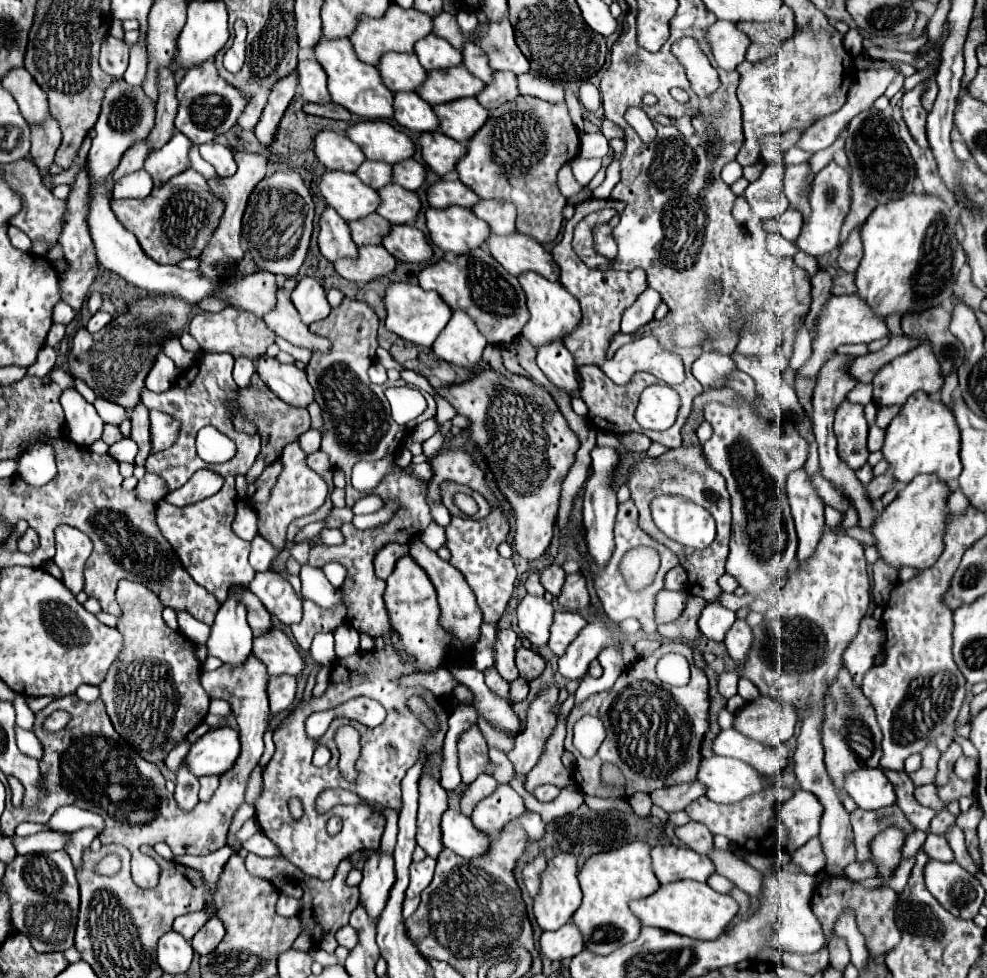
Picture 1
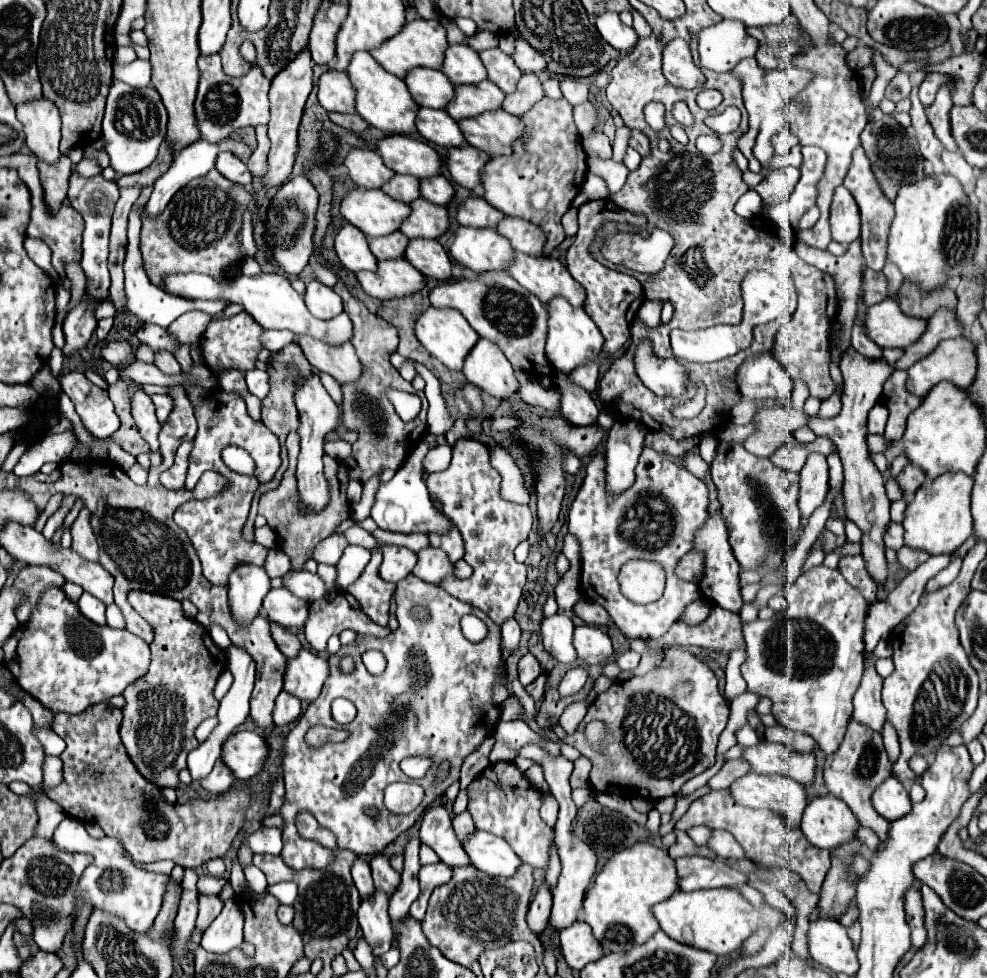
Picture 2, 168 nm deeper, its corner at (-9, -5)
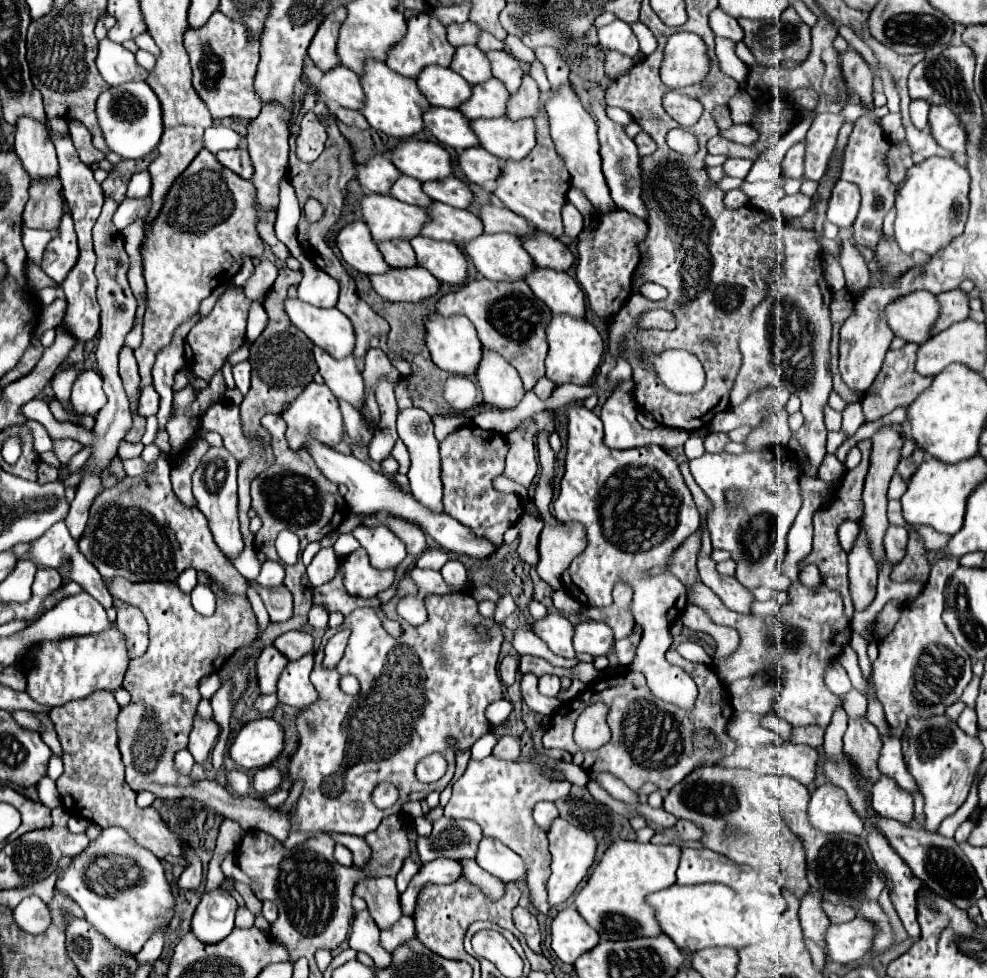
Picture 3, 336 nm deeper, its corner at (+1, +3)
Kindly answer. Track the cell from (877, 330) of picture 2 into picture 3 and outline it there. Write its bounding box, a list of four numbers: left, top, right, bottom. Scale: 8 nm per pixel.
[887,292,941,344]

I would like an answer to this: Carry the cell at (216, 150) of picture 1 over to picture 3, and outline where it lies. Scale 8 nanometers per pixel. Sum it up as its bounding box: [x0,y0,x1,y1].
[215,148,253,178]

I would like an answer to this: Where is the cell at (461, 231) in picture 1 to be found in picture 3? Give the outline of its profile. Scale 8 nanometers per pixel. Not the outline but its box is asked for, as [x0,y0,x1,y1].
[461,234,535,282]

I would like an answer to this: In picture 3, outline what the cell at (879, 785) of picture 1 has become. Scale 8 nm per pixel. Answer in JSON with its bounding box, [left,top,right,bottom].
[871,776,913,824]

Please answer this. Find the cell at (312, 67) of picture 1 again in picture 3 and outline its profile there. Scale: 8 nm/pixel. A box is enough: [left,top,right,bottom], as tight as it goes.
[317,66,365,110]

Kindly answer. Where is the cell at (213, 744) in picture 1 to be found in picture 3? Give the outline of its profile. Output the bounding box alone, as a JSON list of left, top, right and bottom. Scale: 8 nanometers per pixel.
[229,718,285,770]

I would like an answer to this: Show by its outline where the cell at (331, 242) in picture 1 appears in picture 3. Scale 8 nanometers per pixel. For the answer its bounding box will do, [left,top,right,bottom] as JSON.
[337,220,391,276]

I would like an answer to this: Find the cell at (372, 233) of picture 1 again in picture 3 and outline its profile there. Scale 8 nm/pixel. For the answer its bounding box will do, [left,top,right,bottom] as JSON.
[379,240,417,268]

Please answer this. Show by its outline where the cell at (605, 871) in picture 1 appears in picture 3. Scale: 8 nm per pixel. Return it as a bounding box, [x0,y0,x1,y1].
[575,840,679,940]

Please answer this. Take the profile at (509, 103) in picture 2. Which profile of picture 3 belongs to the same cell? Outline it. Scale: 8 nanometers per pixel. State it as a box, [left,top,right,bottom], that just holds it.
[507,74,539,120]

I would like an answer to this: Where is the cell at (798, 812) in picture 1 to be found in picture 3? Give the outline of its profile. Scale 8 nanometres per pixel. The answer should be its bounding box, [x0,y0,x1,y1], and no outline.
[809,784,863,834]

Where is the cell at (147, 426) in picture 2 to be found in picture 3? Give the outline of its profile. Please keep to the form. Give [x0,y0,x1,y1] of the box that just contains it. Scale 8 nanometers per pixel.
[119,346,139,408]

